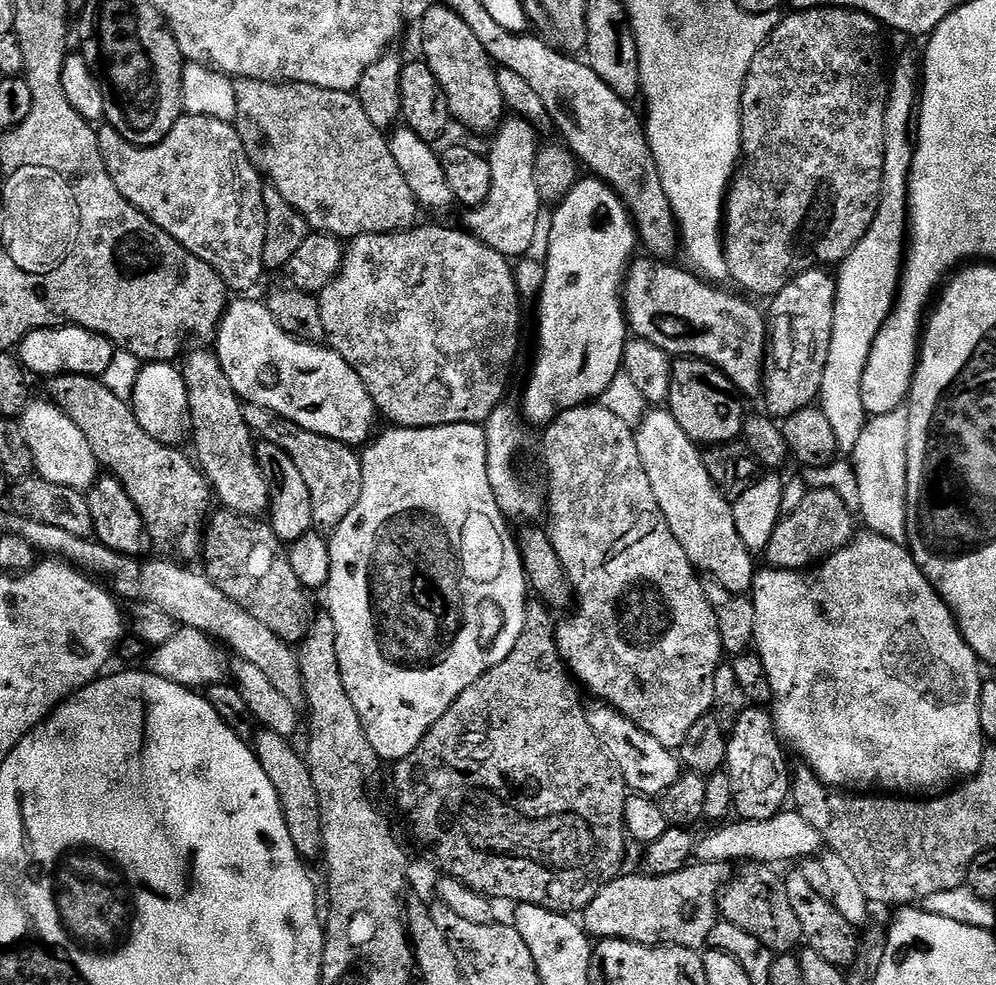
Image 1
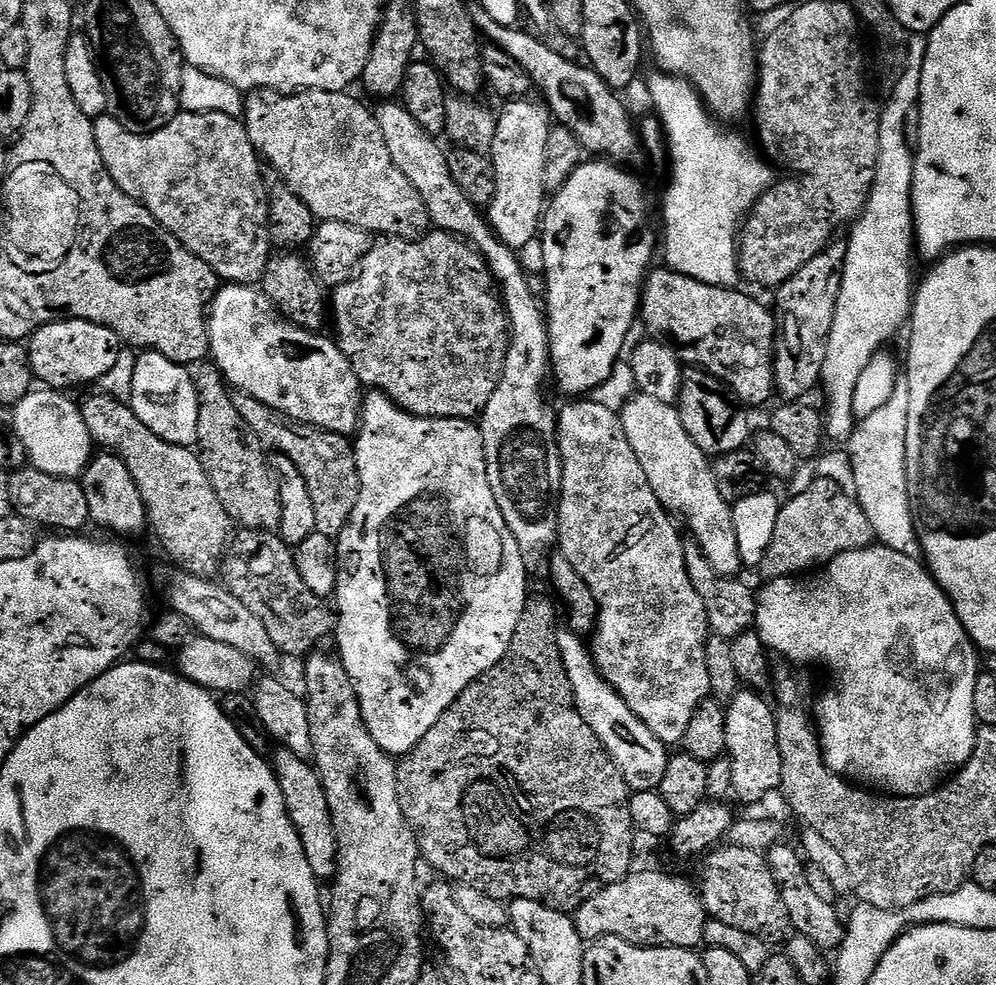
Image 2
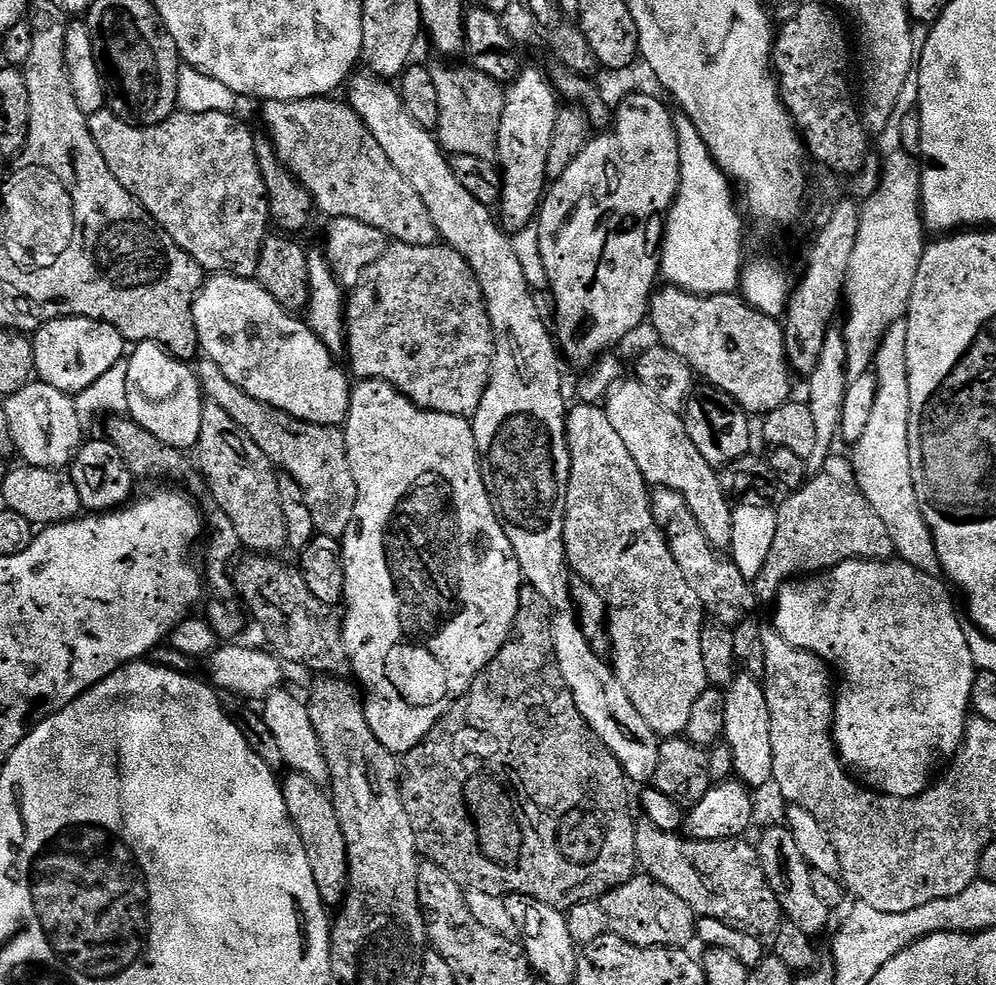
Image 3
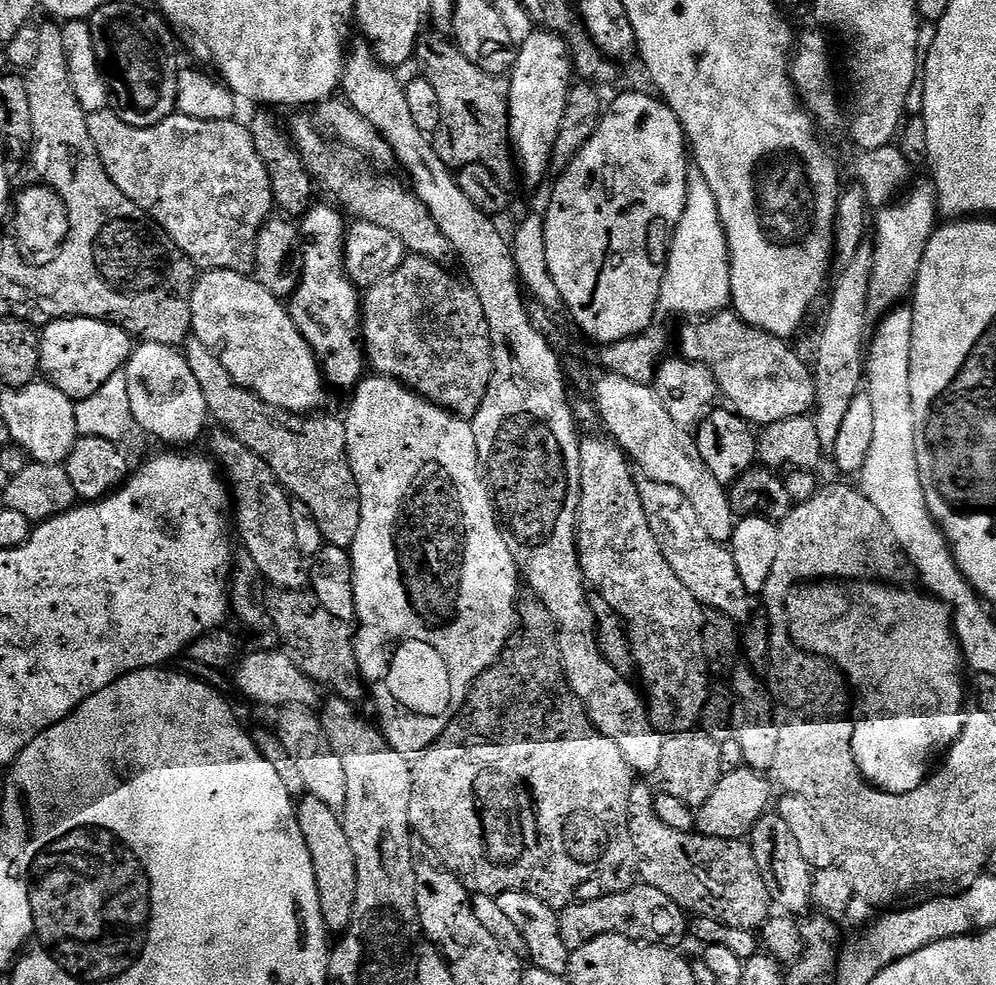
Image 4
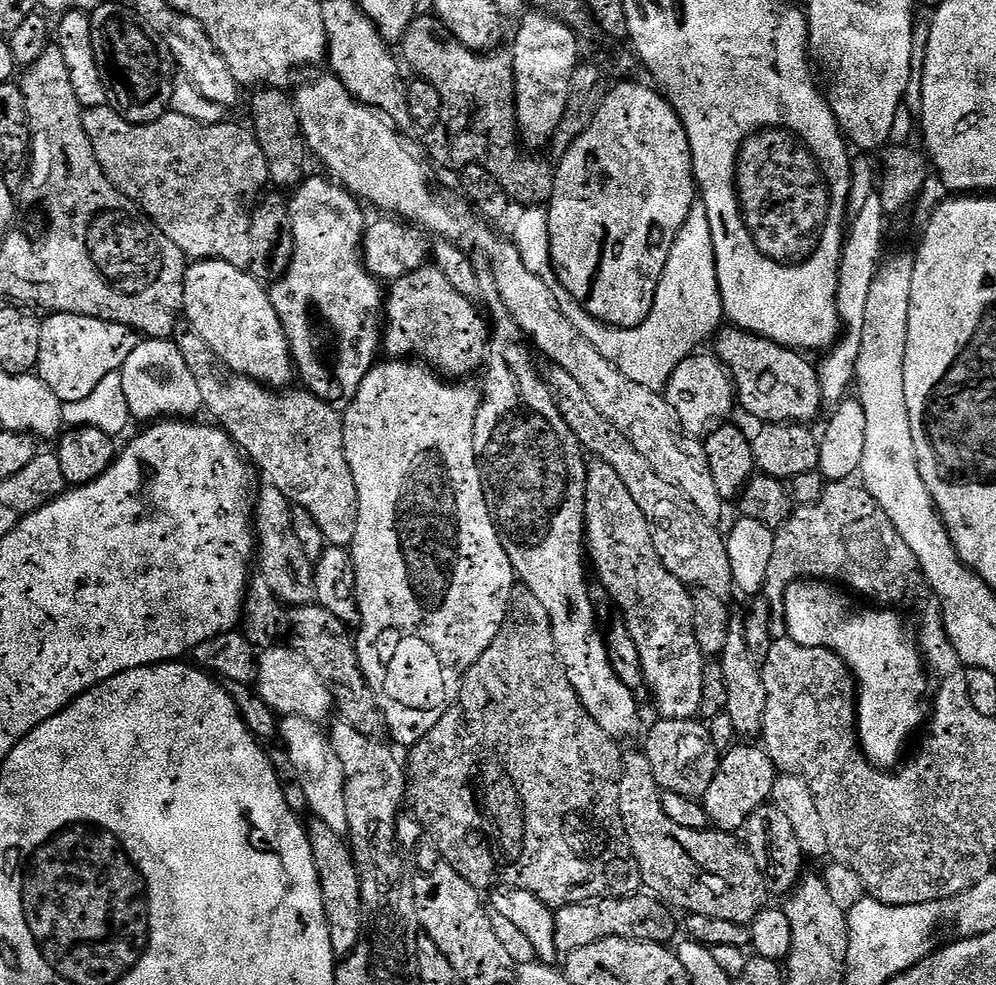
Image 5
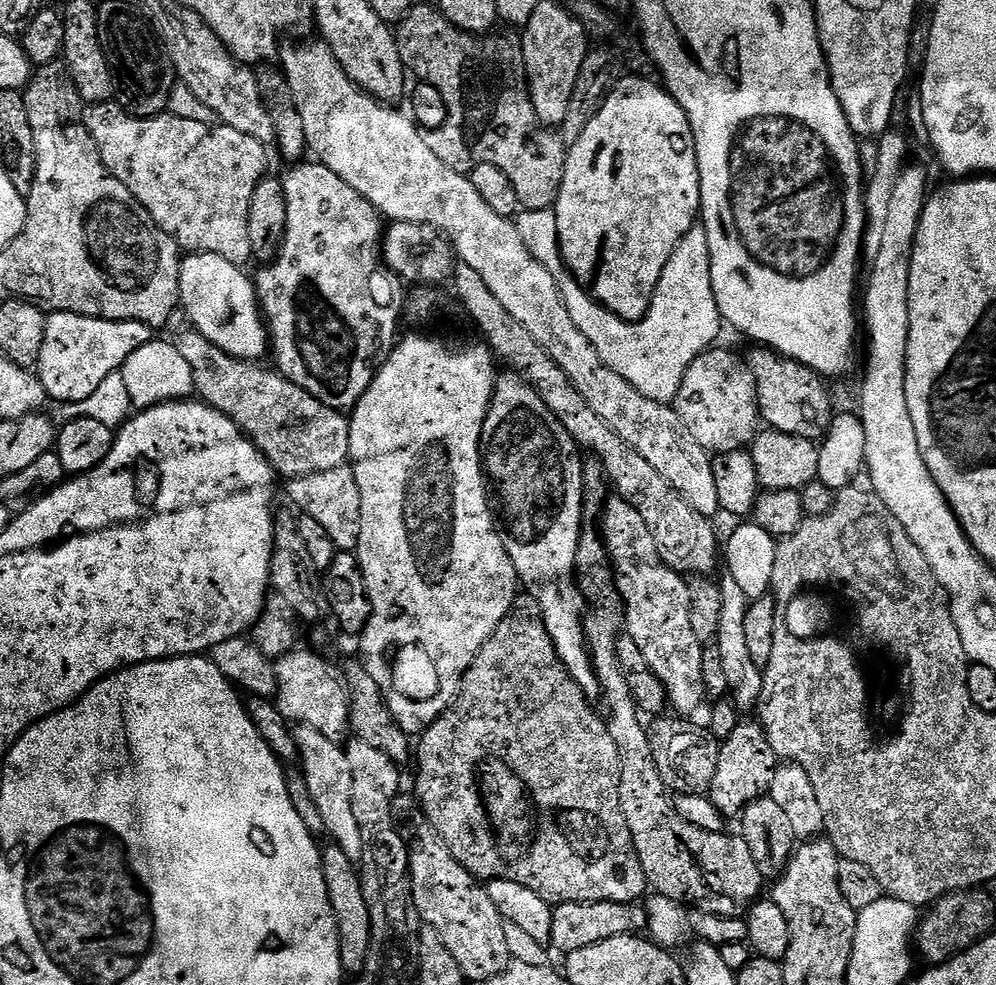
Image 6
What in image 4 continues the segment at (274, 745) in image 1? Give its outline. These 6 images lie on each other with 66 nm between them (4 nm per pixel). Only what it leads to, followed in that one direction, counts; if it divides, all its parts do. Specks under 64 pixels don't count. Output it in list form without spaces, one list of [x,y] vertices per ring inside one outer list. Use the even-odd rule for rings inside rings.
[[[304,794],[301,797],[301,800],[298,800],[298,803],[295,805],[296,821],[298,822],[298,830],[302,830],[302,838],[306,838],[306,850],[310,850],[310,862],[314,862],[314,882],[318,882],[318,906],[322,906],[322,918],[324,919],[324,924],[328,927],[329,933],[343,934],[354,918],[354,902],[358,898],[358,866],[354,862],[354,850],[350,847],[350,838],[346,838],[344,821],[337,814],[337,811],[326,806],[324,802],[318,802],[318,798],[313,796]]]

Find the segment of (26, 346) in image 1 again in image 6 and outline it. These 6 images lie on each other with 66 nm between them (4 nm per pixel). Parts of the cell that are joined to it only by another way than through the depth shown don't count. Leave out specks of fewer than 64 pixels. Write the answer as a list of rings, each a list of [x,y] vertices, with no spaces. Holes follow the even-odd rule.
[[[69,312],[51,313],[38,365],[38,375],[49,401],[58,400],[61,405],[82,402],[94,394],[107,375],[120,371],[134,350],[146,346],[152,339],[153,328],[142,322],[99,320]]]

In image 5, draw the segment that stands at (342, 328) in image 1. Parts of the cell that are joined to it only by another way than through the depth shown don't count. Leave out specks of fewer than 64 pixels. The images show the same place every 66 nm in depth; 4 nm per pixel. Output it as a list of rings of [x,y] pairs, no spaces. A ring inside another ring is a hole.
[[[425,266],[414,270],[410,274],[406,274],[402,278],[391,281],[389,290],[386,292],[386,299],[382,304],[382,312],[386,317],[386,327],[382,332],[382,348],[389,357],[392,358],[415,358],[419,363],[429,367],[433,372],[444,378],[468,378],[475,368],[483,369],[486,364],[486,353],[490,347],[490,324],[483,315],[482,317],[476,313],[476,304],[465,298],[462,294],[458,294],[458,290],[454,290],[454,286],[450,286],[450,281],[447,280],[446,274],[442,274],[435,266]]]

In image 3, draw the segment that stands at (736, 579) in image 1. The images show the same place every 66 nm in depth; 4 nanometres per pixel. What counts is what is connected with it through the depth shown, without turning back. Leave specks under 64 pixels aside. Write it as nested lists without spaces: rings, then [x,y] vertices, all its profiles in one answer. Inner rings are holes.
[[[623,384],[607,397],[606,411],[614,430],[622,434],[626,450],[630,450],[634,462],[638,462],[638,470],[642,470],[649,485],[669,488],[682,496],[713,548],[731,549],[734,508],[728,497],[722,494],[717,469],[698,454],[698,446],[690,442],[684,421],[677,413],[666,410],[641,384]]]

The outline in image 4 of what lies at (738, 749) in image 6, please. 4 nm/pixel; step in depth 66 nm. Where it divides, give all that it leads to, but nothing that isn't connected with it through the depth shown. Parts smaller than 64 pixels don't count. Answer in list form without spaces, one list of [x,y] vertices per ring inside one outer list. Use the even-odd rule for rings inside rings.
[[[747,766],[734,767],[732,771],[725,771],[714,786],[714,792],[710,794],[710,798],[706,799],[705,804],[695,813],[695,831],[710,838],[744,840],[751,833],[754,825],[769,811],[773,803],[772,792],[774,793],[773,785],[763,771]]]

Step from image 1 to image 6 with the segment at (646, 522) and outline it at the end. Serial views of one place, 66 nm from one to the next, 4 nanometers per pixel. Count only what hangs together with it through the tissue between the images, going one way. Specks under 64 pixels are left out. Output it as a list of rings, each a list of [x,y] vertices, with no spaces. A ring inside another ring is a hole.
[[[612,498],[602,509],[604,528],[602,535],[616,574],[616,585],[624,597],[626,632],[646,654],[646,662],[668,691],[668,703],[677,713],[692,714],[706,700],[702,654],[705,645],[694,634],[691,626],[692,603],[688,593],[688,580],[681,573],[664,564],[650,534],[650,526],[627,502]]]

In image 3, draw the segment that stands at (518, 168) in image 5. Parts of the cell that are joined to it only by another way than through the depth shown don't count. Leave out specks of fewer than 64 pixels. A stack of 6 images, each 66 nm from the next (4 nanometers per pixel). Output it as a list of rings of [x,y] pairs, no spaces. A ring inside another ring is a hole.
[[[440,62],[444,64],[431,65],[432,77],[434,78],[434,86],[438,93],[438,126],[434,129],[434,135],[440,142],[440,147],[444,149],[445,153],[451,154],[452,156],[461,156],[462,154],[470,154],[470,158],[482,158],[483,160],[492,160],[497,155],[498,149],[502,144],[502,137],[500,134],[500,127],[502,126],[502,110],[504,109],[504,94],[505,89],[497,82],[494,78],[490,78],[486,74],[482,74],[474,67],[463,66],[464,68],[451,68],[451,63]]]

